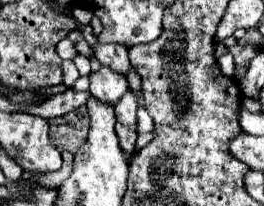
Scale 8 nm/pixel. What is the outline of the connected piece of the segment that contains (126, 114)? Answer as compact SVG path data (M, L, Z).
M126 91L126 95L114 105L118 123L128 125L130 129L134 129L136 127L136 109L138 109L138 103L136 103L134 93L132 91Z

